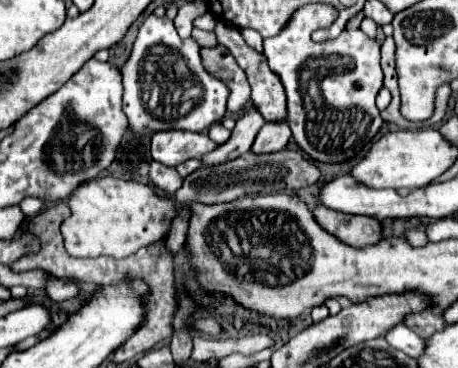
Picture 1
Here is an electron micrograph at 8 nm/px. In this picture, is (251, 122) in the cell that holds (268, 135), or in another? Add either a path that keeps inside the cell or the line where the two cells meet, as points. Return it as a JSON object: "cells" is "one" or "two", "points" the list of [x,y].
{"cells":"two","points":[[250,151],[251,146],[255,141],[255,136],[257,136],[259,130],[261,129],[261,126],[263,124],[266,124],[266,122]]}

